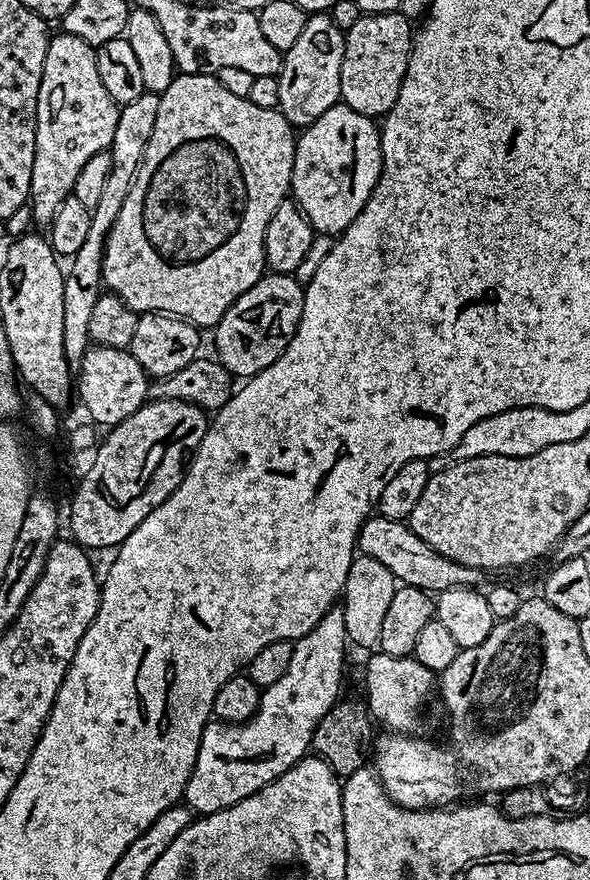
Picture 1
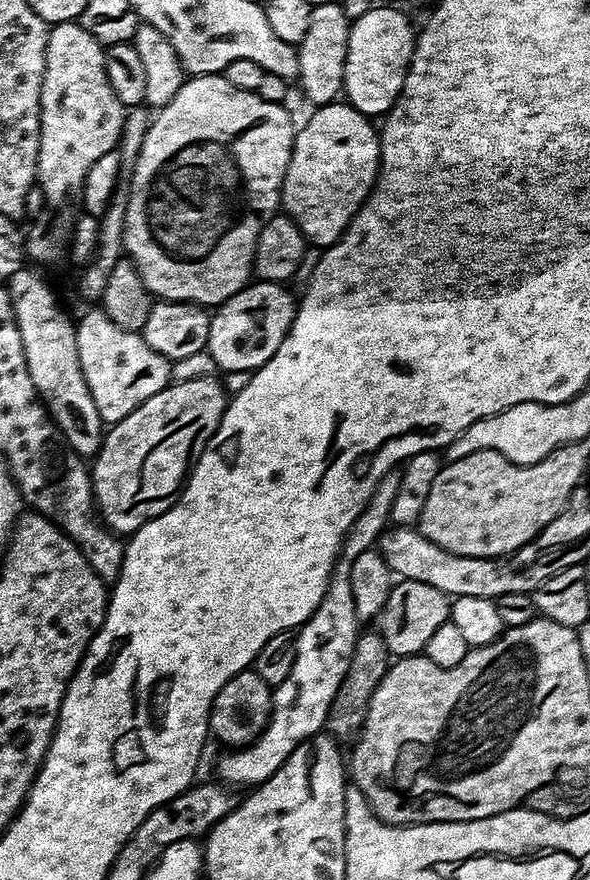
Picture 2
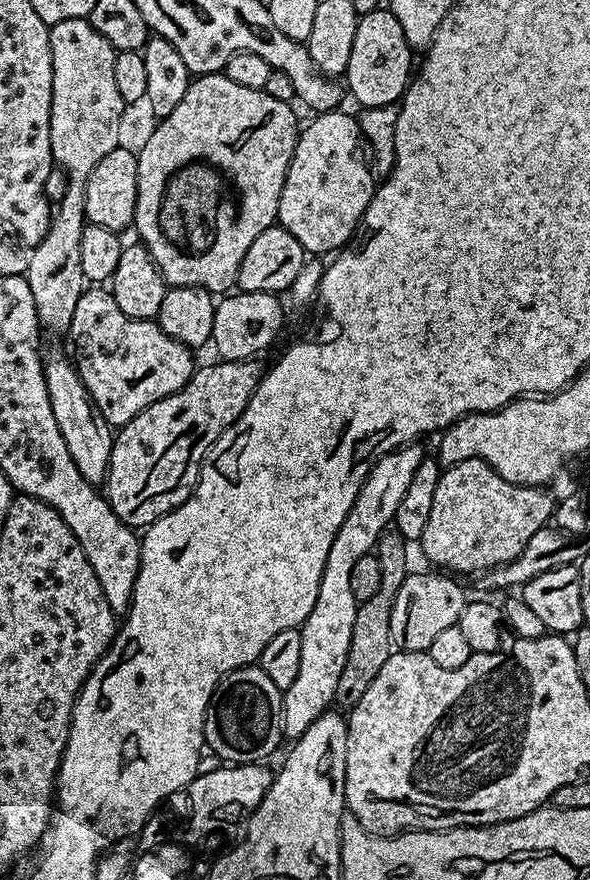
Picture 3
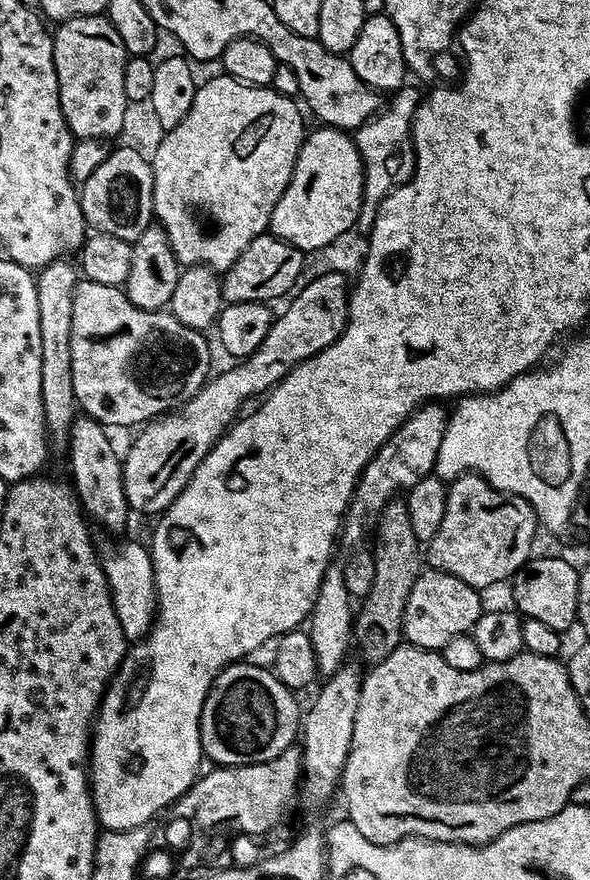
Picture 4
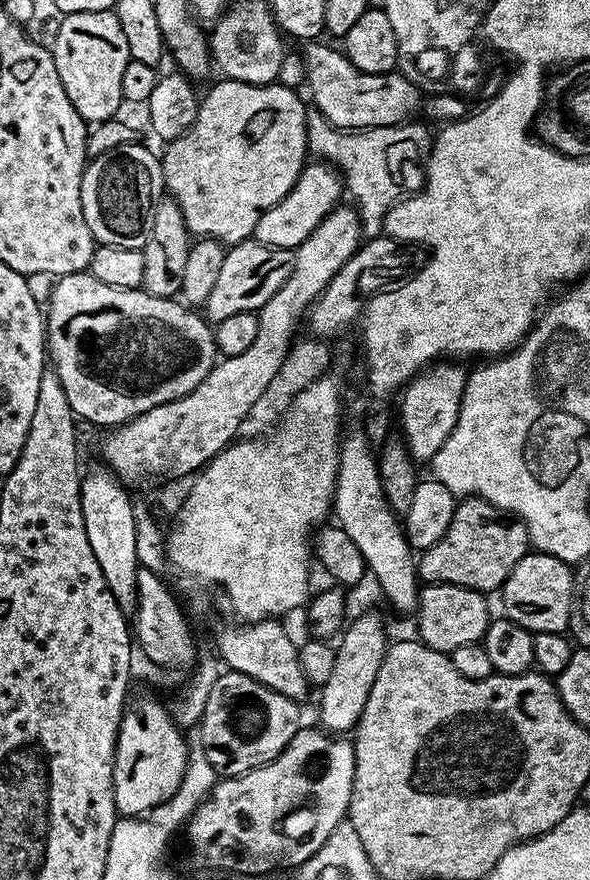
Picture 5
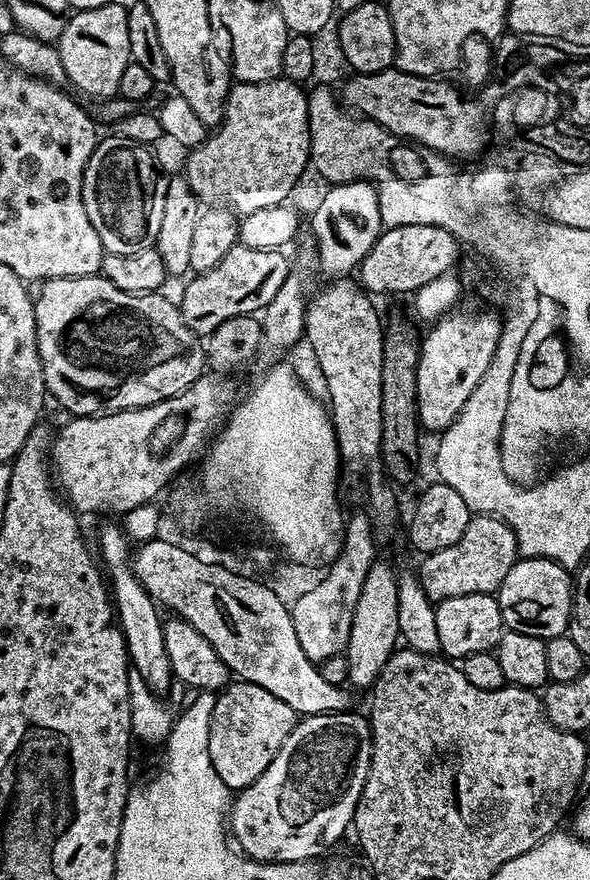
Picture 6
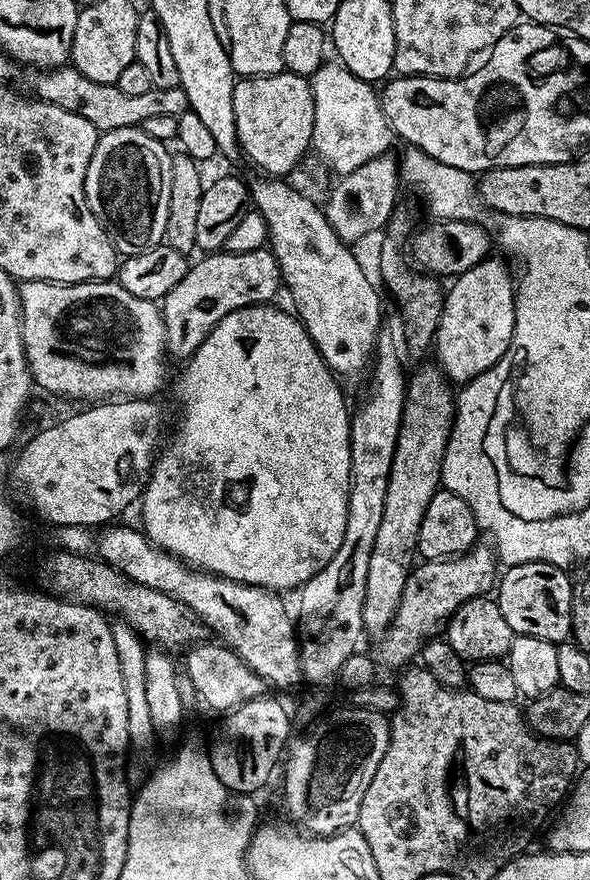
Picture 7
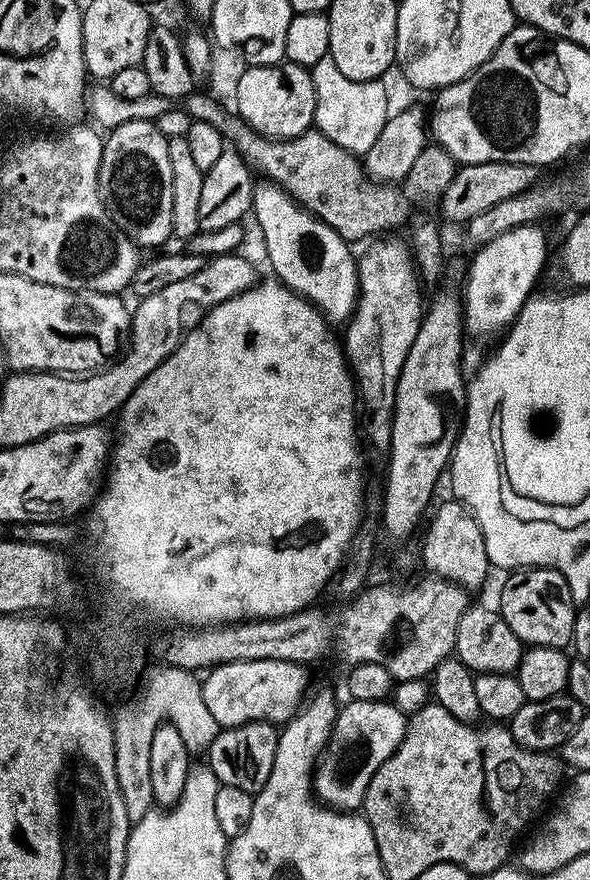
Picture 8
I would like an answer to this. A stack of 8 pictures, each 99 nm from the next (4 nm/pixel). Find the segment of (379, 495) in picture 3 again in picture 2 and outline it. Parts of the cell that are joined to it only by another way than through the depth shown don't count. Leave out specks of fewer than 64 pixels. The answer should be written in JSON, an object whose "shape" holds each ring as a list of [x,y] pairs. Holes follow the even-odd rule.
{"shape":[[[388,472],[382,482],[374,490],[370,502],[358,514],[354,526],[344,537],[342,555],[332,569],[332,577],[328,583],[326,594],[318,606],[318,610],[299,629],[296,641],[296,657],[290,674],[286,674],[286,682],[282,682],[272,694],[272,717],[264,733],[254,743],[243,748],[228,750],[216,764],[216,772],[221,781],[228,786],[248,784],[259,786],[265,784],[294,754],[294,750],[303,740],[317,735],[324,728],[330,710],[330,702],[334,702],[334,694],[338,694],[338,686],[342,686],[342,678],[350,666],[350,658],[354,654],[358,621],[354,610],[354,590],[350,586],[350,566],[358,554],[369,551],[379,541],[383,532],[389,527],[394,494],[398,494],[400,472]]]}

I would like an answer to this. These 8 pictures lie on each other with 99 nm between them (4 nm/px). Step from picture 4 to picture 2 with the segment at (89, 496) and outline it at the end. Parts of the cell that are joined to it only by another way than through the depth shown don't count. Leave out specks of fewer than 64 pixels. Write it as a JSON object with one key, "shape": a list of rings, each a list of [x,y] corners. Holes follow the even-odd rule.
{"shape":[[[16,272],[7,281],[6,287],[18,322],[18,334],[22,334],[26,370],[30,370],[30,378],[34,378],[34,386],[45,410],[60,427],[64,440],[80,457],[95,457],[104,440],[106,425],[98,414],[98,406],[94,406],[94,398],[86,386],[82,362],[78,362],[74,320],[60,309],[51,286],[36,272]]]}

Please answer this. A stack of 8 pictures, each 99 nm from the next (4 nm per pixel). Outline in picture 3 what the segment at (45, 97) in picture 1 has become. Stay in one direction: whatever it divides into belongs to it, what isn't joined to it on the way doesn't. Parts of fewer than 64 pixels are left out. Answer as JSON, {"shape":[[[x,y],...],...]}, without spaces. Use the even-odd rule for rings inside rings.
{"shape":[[[87,18],[82,20],[67,20],[51,25],[48,30],[50,38],[50,54],[52,55],[52,101],[50,102],[50,146],[52,147],[53,161],[64,172],[70,187],[53,211],[52,221],[42,238],[28,252],[27,278],[30,294],[34,294],[34,306],[40,319],[41,329],[48,332],[71,333],[74,322],[74,310],[78,306],[78,298],[86,290],[86,281],[82,274],[81,243],[82,230],[86,227],[84,215],[84,185],[88,176],[110,154],[110,150],[119,148],[118,130],[125,123],[124,111],[126,105],[122,94],[118,94],[118,86],[114,83],[114,58],[117,50],[98,30],[94,30]]]}

